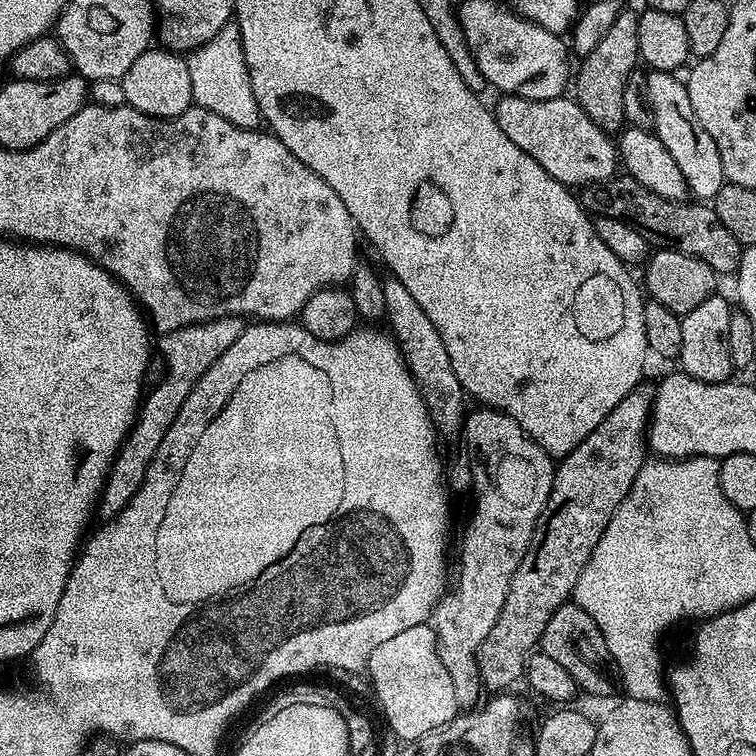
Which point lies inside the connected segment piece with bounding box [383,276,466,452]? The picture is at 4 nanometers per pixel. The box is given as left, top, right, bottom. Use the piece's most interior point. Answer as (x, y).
(426, 357)

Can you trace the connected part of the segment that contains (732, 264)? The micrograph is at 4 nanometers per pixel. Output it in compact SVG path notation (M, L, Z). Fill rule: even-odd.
M617 174L602 182L583 185L578 199L585 212L593 217L627 220L634 230L638 230L638 234L642 234L642 238L648 240L649 245L657 249L669 248L687 256L697 256L717 274L732 274L740 267L742 246L738 238L734 238L734 234L722 226L722 218L718 218L715 207L707 203L658 198L658 194L646 190L646 186L627 174Z

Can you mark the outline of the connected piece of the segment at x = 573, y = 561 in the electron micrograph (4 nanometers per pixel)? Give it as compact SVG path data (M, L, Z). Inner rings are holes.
M641 382L636 385L634 390L630 390L630 394L626 394L626 398L622 398L622 402L618 402L618 406L614 406L614 410L610 410L610 414L606 414L606 418L602 418L602 422L598 422L598 426L594 426L594 430L590 430L590 434L586 434L586 438L576 447L570 455L563 457L556 465L556 473L554 474L554 486L550 490L550 498L546 502L546 506L540 515L540 521L536 523L536 529L532 535L530 546L526 550L526 558L522 558L522 562L518 566L518 570L514 570L514 578L510 582L510 590L506 602L502 602L502 614L498 614L498 618L494 622L494 630L490 630L490 634L486 634L486 642L482 642L482 646L476 652L478 658L478 674L485 689L492 694L500 694L508 688L516 679L525 675L525 667L530 655L537 651L542 634L546 630L546 622L550 622L550 618L554 618L554 610L558 610L563 604L569 603L570 597L575 590L575 584L578 582L579 575L582 574L583 568L586 566L587 560L594 553L598 540L602 538L603 531L610 524L610 518L614 518L614 510L618 510L618 506L622 506L622 502L626 498L626 494L630 494L630 486L634 486L634 478L638 478L638 470L642 470L642 466L646 463L646 457L649 455L648 446L648 426L652 418L652 402L654 399L653 385L648 382Z

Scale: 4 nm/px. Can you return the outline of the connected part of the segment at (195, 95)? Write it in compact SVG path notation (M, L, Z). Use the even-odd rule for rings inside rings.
M229 22L222 26L222 30L218 30L210 42L187 53L186 59L190 66L190 90L195 107L210 110L210 114L218 114L218 118L226 118L226 122L239 128L261 127L260 107L250 82L239 23Z

